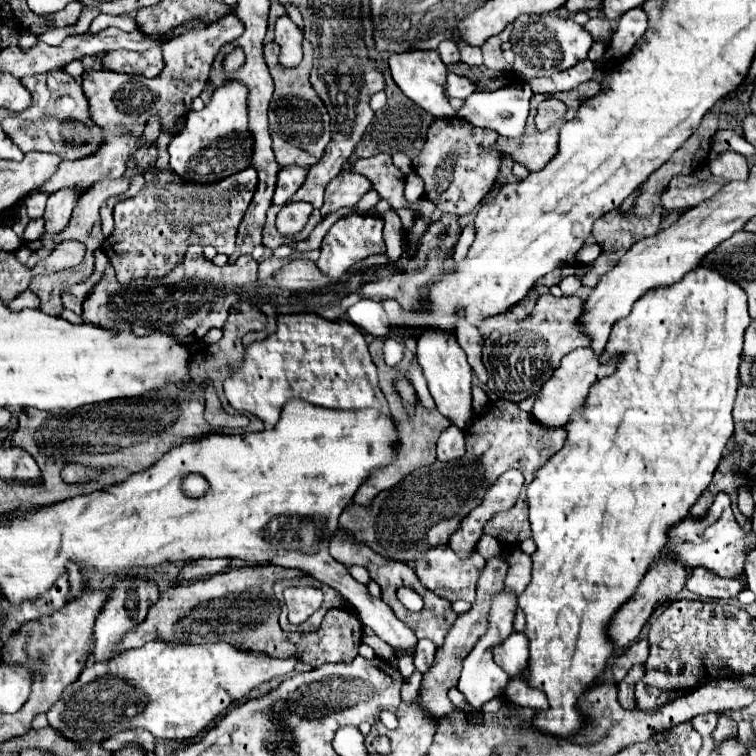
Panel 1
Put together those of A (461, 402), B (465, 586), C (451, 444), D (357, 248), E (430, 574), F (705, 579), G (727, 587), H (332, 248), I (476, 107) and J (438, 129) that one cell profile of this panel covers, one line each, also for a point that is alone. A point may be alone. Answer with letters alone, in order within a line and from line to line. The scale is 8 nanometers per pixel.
A
B E
C
D H
F G
I
J

